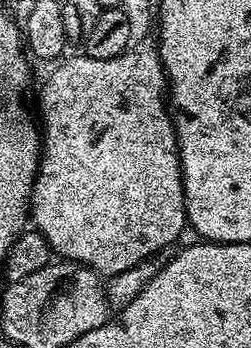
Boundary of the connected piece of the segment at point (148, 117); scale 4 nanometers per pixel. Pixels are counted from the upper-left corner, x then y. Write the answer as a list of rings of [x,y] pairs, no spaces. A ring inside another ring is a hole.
[[[138,43],[129,46],[123,55],[113,59],[95,59],[83,53],[77,53],[73,59],[65,58],[53,66],[57,67],[49,73],[48,80],[45,81],[44,88],[40,91],[38,123],[42,128],[42,142],[40,144],[40,168],[36,170],[36,180],[32,186],[30,223],[46,239],[51,250],[61,260],[69,263],[79,263],[80,266],[90,268],[91,271],[95,271],[101,277],[120,274],[144,260],[151,260],[155,256],[155,251],[170,246],[172,242],[175,244],[186,226],[184,178],[180,175],[176,129],[169,108],[166,106],[164,66],[160,63],[160,52],[153,44],[151,47],[148,43]]]

